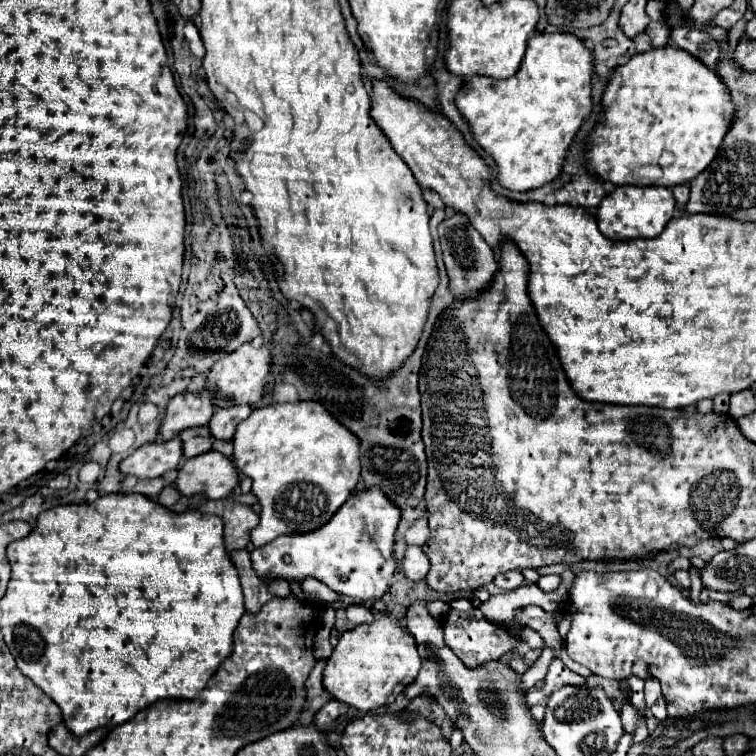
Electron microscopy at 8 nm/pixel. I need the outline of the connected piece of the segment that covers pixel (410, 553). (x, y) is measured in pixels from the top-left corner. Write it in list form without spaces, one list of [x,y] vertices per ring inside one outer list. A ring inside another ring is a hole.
[[[408,547],[404,561],[402,561],[402,571],[408,579],[418,581],[424,579],[428,573],[428,557],[422,553],[420,547]]]

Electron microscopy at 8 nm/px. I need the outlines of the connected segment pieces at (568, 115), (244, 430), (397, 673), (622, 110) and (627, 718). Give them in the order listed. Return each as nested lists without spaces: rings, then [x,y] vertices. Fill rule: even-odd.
[[[536,33],[528,39],[528,49],[526,49],[526,55],[522,59],[522,65],[520,65],[518,73],[512,75],[510,79],[492,79],[492,77],[484,77],[484,75],[472,75],[472,77],[466,79],[466,85],[456,95],[456,105],[458,105],[458,111],[464,115],[464,119],[468,121],[468,125],[474,133],[474,139],[482,145],[482,149],[486,153],[490,153],[494,157],[494,161],[498,165],[498,181],[500,181],[502,187],[512,189],[512,191],[530,191],[530,189],[536,189],[536,187],[550,183],[552,179],[556,179],[562,173],[562,165],[564,165],[566,153],[570,149],[570,143],[574,141],[574,137],[578,135],[578,131],[582,129],[582,125],[586,123],[586,119],[592,113],[592,77],[594,75],[596,75],[594,55],[584,45],[582,39],[578,39],[572,33]]]
[[[298,401],[298,403],[272,403],[254,409],[234,433],[234,463],[252,477],[252,493],[260,499],[262,513],[260,523],[252,531],[252,543],[262,547],[286,533],[306,533],[322,527],[344,505],[352,489],[360,479],[360,439],[348,431],[342,423],[336,423],[322,403]]]
[[[382,615],[372,623],[362,623],[342,633],[326,663],[324,687],[332,691],[334,699],[358,707],[360,711],[372,711],[400,695],[404,685],[416,679],[418,671],[420,655],[410,631],[406,631],[396,617]]]
[[[670,45],[638,53],[628,63],[616,67],[602,103],[606,111],[586,139],[585,150],[590,151],[592,169],[614,185],[654,183],[674,187],[690,183],[716,157],[728,127],[732,127],[732,111],[736,111],[732,95],[728,95],[718,73]],[[664,151],[672,153],[674,161],[662,169],[664,175],[660,179],[634,177],[638,167],[660,165]]]
[[[630,701],[622,705],[622,709],[620,709],[620,717],[622,717],[624,731],[626,731],[628,735],[634,735],[636,725],[638,725],[640,721],[646,721],[646,715],[642,715],[642,713],[640,713],[640,711],[630,703]]]

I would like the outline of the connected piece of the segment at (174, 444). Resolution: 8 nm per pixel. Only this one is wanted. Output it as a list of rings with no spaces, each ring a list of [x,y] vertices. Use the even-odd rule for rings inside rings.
[[[170,439],[170,441],[152,441],[138,447],[132,455],[128,455],[120,463],[120,471],[124,475],[134,475],[138,479],[154,479],[162,477],[166,471],[176,469],[184,459],[182,441]]]

